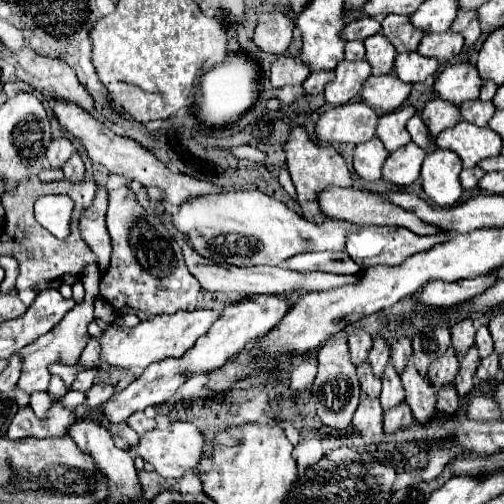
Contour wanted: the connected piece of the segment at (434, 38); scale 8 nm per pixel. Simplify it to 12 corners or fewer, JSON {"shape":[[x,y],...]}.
{"shape":[[451,30],[425,34],[417,52],[441,64],[455,58],[463,38]]}

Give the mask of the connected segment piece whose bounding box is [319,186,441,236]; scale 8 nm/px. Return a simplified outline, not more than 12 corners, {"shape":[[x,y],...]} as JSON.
{"shape":[[329,186],[319,196],[333,220],[439,234],[381,194]]}

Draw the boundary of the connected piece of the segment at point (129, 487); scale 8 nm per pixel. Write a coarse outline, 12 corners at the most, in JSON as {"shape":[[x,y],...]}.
{"shape":[[95,420],[67,432],[111,482],[111,498],[141,498],[127,450]]}

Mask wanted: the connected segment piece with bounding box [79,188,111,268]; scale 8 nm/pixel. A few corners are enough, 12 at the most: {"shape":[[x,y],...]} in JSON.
{"shape":[[99,188],[79,222],[81,236],[99,256],[101,268],[111,258],[105,228],[107,190]]}

